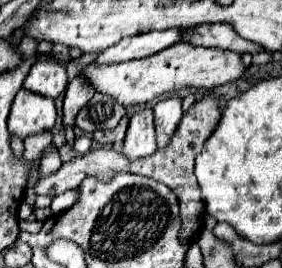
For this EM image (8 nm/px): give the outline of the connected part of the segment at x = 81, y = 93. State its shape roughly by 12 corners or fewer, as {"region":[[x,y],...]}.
{"region":[[86,79],[70,81],[64,97],[64,127],[74,127],[78,111],[96,91]]}

